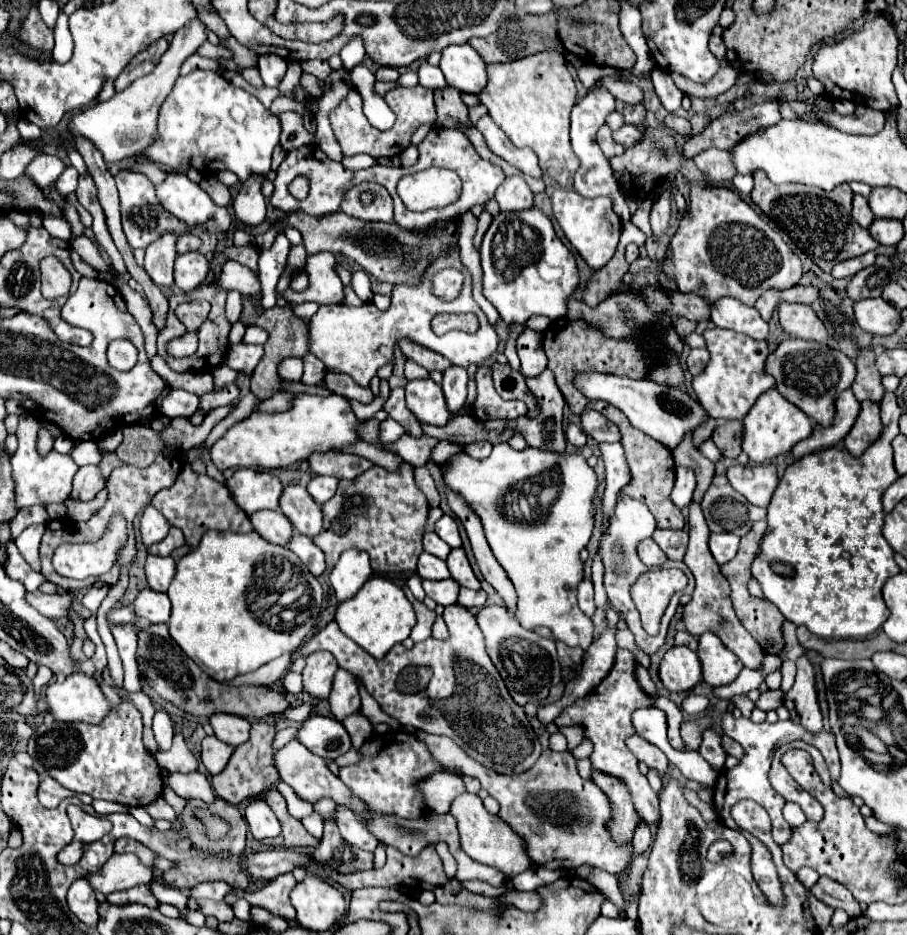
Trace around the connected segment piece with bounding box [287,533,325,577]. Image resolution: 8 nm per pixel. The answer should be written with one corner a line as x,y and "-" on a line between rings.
295,533
295,535
291,537
291,541
289,541
287,547
307,565
307,569
309,569
315,577
319,577
319,575
325,571
325,555
323,555
323,551
313,543
313,539

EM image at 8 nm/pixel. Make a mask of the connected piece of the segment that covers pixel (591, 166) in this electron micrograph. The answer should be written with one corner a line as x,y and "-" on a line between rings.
595,87
593,91
589,91
575,107
573,107
573,113
571,113
571,145
573,145
573,151
579,159
579,169
575,173
575,191
583,197
597,197
597,195
605,195
613,201
613,209
615,213
623,219
623,221
629,221
631,215
629,215
629,207
627,207
627,201
625,197
621,195
619,191
619,185
613,177
613,171
611,171
611,165
607,161
607,157
603,155
603,151
599,149
599,145
595,143
595,133
599,131
599,127
605,123
605,117
615,111
615,99
613,95
605,89
605,87

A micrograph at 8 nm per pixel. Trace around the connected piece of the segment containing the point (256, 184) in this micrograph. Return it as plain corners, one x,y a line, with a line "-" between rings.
271,170
269,175
247,179
247,183
241,185
237,197
233,199
233,213
243,225
257,227
265,221
267,203
265,203
265,197
261,193
261,185
264,181
273,181
275,178
276,171

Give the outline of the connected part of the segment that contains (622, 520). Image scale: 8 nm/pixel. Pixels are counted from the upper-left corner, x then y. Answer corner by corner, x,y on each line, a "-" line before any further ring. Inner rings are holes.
619,493
617,505
615,505
615,515
613,515
611,527
609,527
609,537
601,543
601,549
607,549
607,551
605,551
605,557
603,557
603,565
605,565
605,591
607,591
609,603
623,615
623,619
627,621
631,633
635,635
637,645
639,645
647,655
655,653
655,651
663,645
665,635
667,635
669,621
671,621
671,617
675,615
675,609
677,609
679,597
681,597
681,593
673,595
673,599
671,599
667,611
663,613
663,623
661,623
661,627
659,627
659,633
657,633
655,637
647,635
645,629
641,627
639,611
637,611
637,607
635,607
635,603
633,603
633,599
631,599
631,595
629,595
629,587
631,587
631,583
635,583
635,579
637,579
641,573
647,571
647,567
645,567
645,565
639,561
639,557
637,557
637,551
635,551
637,541
651,537
655,529
657,529
657,527
655,527
655,519
653,519
651,511
649,511
641,501
627,499
625,495

